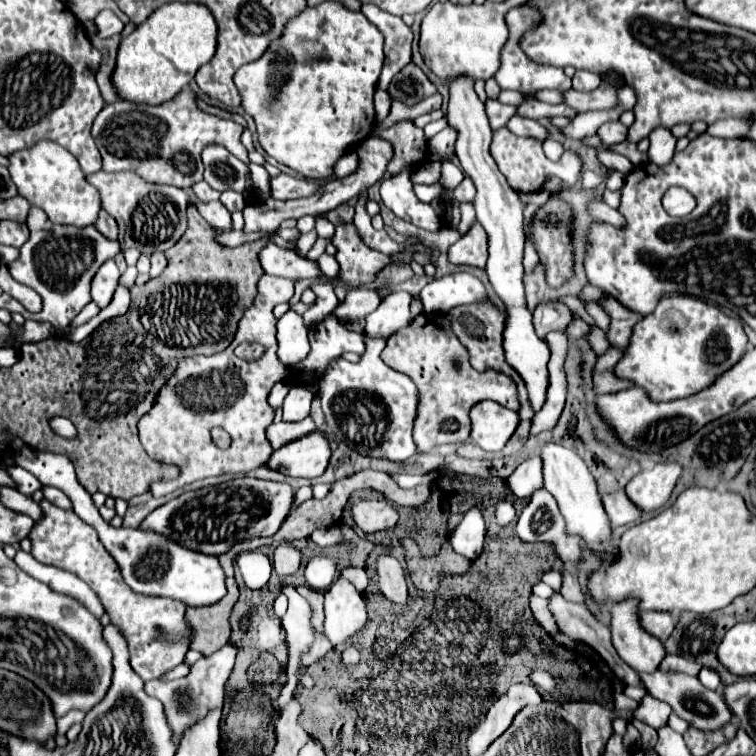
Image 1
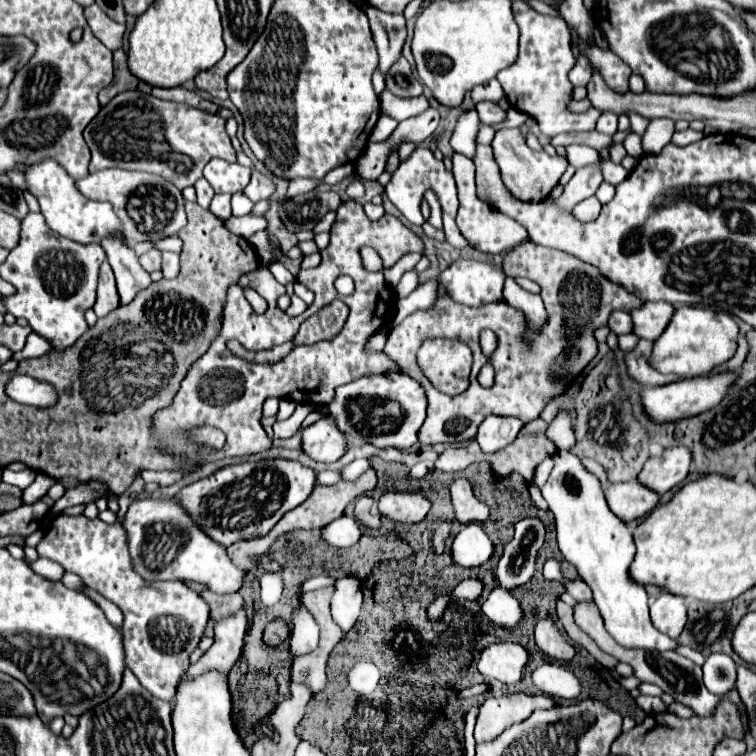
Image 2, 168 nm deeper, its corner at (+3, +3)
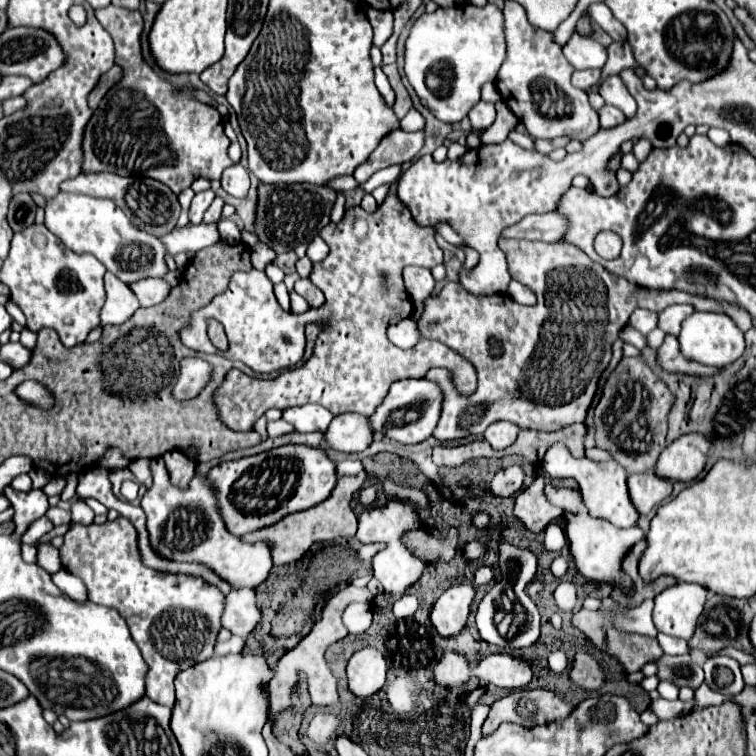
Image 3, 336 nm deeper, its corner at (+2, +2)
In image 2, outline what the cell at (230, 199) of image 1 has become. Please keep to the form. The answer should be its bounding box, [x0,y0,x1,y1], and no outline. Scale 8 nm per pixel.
[210,194,230,220]

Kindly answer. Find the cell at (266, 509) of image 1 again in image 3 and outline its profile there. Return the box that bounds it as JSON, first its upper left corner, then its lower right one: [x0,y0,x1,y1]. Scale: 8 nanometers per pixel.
[207,445,337,537]

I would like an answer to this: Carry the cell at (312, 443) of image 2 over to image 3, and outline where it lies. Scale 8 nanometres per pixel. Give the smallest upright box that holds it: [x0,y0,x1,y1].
[323,413,371,453]

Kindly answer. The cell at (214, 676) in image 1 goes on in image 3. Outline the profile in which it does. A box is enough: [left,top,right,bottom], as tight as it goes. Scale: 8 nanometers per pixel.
[221,587,261,637]

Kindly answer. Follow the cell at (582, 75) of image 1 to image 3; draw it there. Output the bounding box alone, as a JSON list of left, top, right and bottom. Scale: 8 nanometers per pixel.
[573,69,599,89]

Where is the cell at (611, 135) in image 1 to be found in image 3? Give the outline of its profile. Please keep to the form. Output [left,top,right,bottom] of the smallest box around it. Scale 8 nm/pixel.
[599,105,625,129]

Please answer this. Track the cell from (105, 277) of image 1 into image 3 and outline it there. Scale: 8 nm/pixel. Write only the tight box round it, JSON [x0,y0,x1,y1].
[101,273,141,325]

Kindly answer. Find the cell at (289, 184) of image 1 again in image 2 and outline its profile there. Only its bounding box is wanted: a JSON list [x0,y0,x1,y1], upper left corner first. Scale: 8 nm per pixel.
[242,172,274,204]

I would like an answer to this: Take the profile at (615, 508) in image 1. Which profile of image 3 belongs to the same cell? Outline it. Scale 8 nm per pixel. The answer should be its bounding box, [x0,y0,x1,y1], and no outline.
[627,473,673,515]

